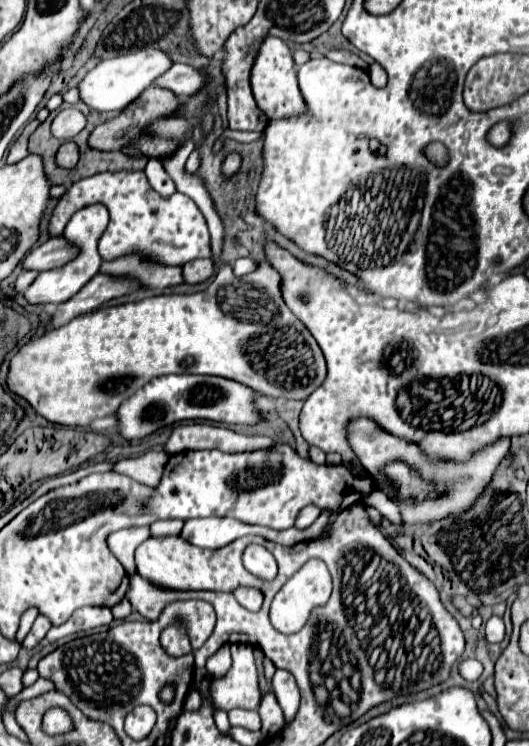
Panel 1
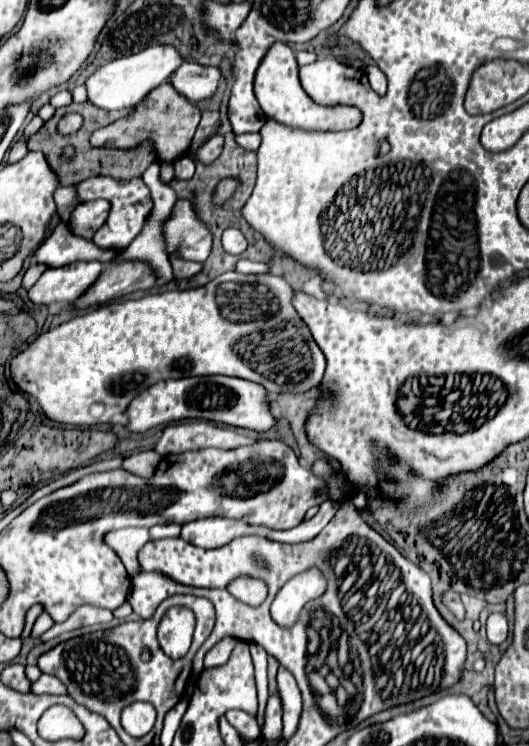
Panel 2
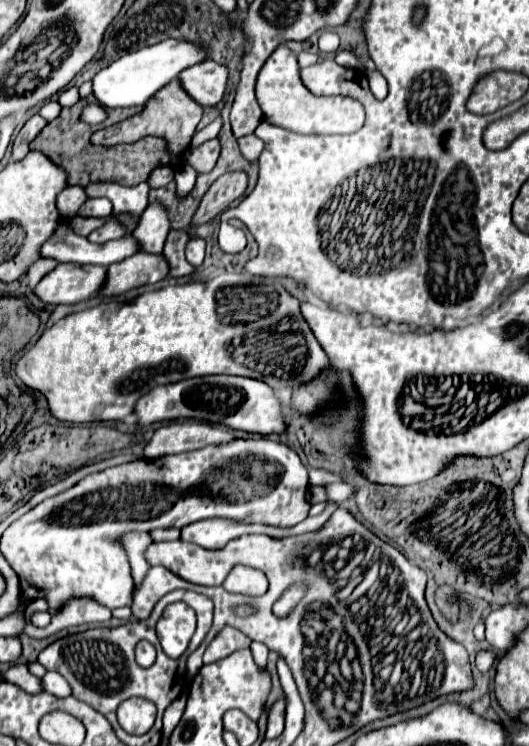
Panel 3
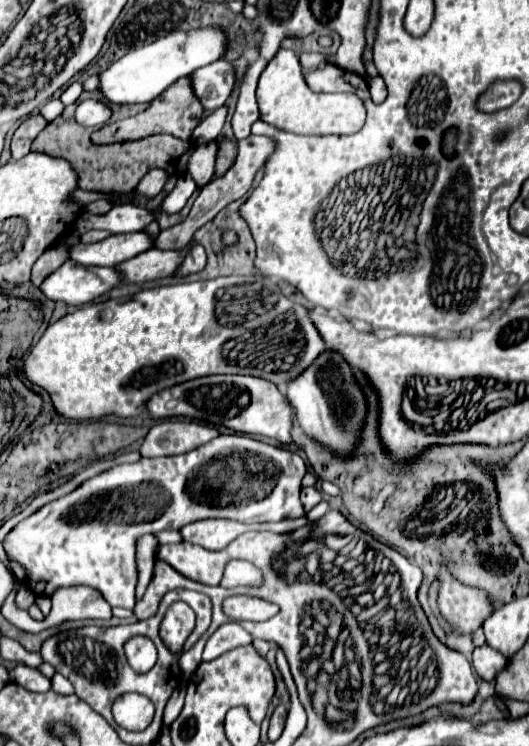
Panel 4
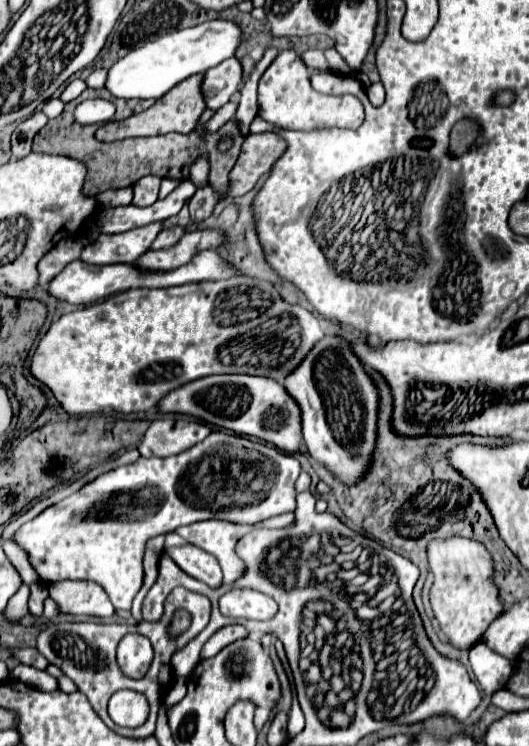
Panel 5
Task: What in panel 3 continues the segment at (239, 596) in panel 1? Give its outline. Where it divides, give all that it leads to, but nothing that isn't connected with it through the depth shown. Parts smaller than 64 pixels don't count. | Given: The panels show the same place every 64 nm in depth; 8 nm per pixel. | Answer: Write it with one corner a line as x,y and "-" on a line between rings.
226,578
224,588
234,594
262,596
268,590
268,580
266,578

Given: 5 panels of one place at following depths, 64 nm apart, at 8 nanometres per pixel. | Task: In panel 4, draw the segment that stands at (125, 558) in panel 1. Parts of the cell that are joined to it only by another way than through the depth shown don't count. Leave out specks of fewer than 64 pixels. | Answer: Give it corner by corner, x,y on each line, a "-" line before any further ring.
144,534
136,540
136,568
138,568
138,584
136,584
136,598
142,598
156,563
155,549
158,540
152,534

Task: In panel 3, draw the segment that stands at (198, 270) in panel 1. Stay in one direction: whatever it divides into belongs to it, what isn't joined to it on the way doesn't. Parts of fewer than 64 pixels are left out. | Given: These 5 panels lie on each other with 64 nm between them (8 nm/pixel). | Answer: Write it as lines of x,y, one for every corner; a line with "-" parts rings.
170,230
168,240
166,240
166,246
164,246
164,256
166,256
168,264
170,264
170,270
176,272
176,278
188,276
188,274
192,274
196,270
184,258
184,246
186,246
188,238
190,236
184,230

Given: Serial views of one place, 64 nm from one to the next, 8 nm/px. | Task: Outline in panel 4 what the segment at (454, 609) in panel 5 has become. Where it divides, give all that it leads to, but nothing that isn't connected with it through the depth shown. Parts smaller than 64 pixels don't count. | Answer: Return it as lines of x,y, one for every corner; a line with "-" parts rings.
442,570
440,574
438,604
444,618
462,634
474,632
474,616
477,630
494,610
484,590
462,586
448,570

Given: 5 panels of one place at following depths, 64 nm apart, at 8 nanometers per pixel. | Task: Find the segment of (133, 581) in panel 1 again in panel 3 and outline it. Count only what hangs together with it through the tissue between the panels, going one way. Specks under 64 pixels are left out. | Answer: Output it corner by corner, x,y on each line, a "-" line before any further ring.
150,568
144,576
142,584
136,586
132,596
132,614
138,620
144,620
154,610
156,602
162,598
162,594
168,594
172,590
194,590
198,592
200,586
188,584
186,580
180,580
178,576
172,576
172,572
166,572
166,568

